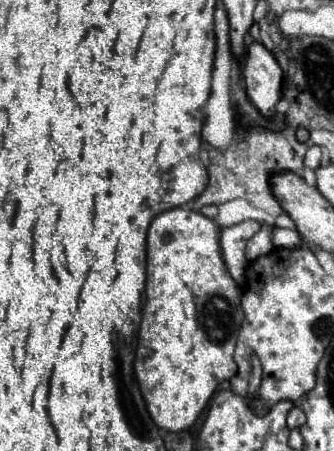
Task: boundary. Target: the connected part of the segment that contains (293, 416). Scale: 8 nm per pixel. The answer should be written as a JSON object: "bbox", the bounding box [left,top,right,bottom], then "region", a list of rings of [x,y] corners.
{"bbox":[287,406,305,428],"region":[[[293,406],[291,410],[289,410],[289,414],[287,414],[287,426],[289,428],[299,428],[299,426],[303,426],[305,424],[305,414],[303,414],[303,410],[299,408],[299,406]]]}

